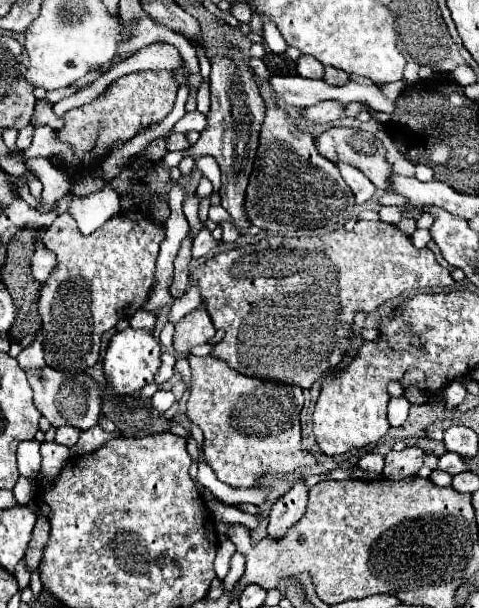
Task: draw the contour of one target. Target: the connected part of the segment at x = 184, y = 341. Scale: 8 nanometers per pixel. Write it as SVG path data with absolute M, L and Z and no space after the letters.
M207 305L187 313L181 321L175 325L175 337L173 347L179 355L187 355L191 347L207 343L215 335L215 325L207 313Z

